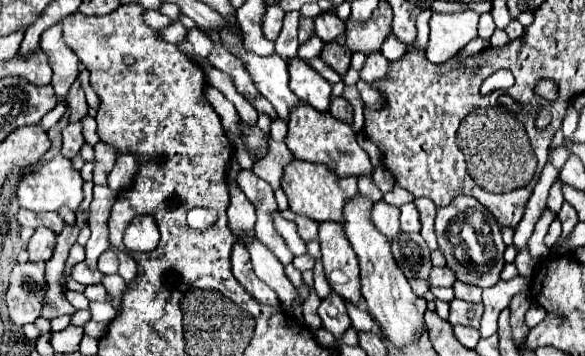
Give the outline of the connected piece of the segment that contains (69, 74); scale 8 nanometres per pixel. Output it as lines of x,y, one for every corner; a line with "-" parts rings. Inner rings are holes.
55,23
47,31
43,31
41,41
39,41
43,53
49,57
49,65
53,69
53,79
51,85
55,89
55,95
63,99
71,87
71,83
77,79
79,71
79,59
77,55
65,45
61,37
61,23

